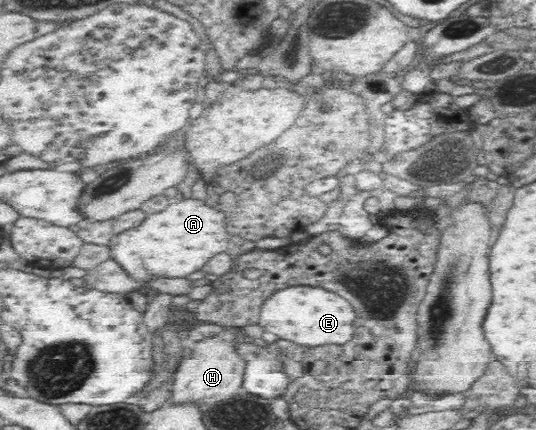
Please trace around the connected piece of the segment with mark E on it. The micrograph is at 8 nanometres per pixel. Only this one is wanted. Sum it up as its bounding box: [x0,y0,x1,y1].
[258,286,357,346]

